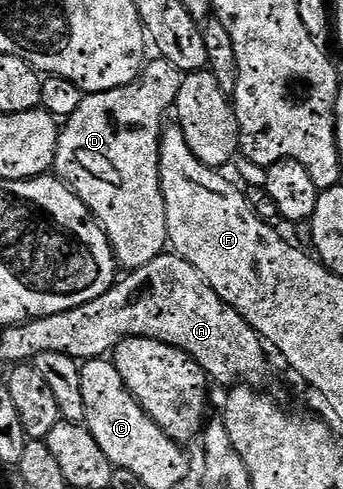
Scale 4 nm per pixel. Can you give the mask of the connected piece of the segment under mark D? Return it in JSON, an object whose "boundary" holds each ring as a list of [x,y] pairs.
{"boundary":[[[160,56],[154,59],[153,63],[150,61],[142,69],[136,82],[107,92],[85,94],[77,111],[67,118],[57,136],[56,173],[89,207],[90,215],[97,219],[97,223],[109,237],[114,258],[125,268],[136,268],[155,260],[166,249],[169,240],[159,176],[161,131],[166,121],[165,113],[174,109],[183,74],[167,59]]]}

